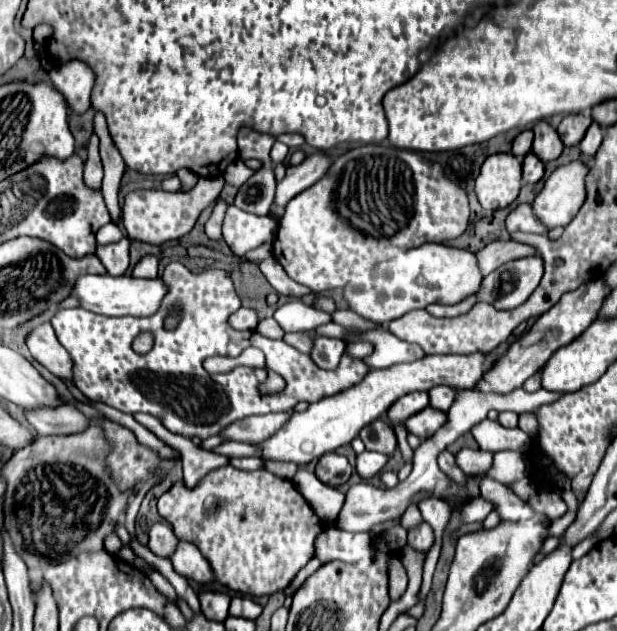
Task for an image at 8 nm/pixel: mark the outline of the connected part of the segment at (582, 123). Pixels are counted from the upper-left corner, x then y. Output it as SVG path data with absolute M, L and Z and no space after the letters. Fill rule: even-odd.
M575 113L575 115L565 115L565 119L559 123L557 133L561 137L561 141L571 147L571 145L579 145L581 139L585 137L587 127L591 125L591 115L583 115L583 113Z

